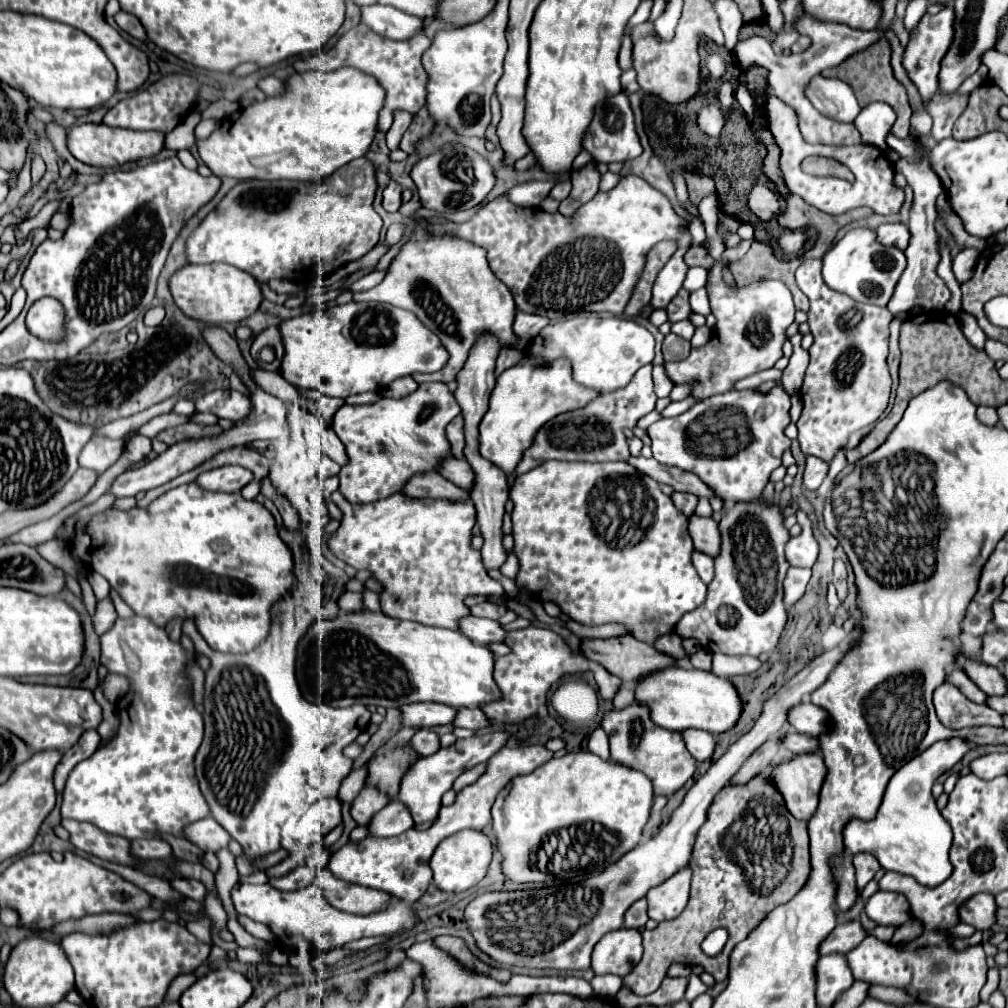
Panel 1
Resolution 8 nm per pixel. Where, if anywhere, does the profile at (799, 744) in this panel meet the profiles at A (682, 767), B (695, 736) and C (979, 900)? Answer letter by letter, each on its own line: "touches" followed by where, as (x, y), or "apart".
A: apart
B: apart
C: apart

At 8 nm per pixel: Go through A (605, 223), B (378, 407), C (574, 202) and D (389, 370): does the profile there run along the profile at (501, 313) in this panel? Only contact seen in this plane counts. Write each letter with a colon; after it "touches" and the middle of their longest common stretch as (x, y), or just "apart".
A: touches (486, 258)
B: touches (433, 381)
C: apart
D: touches (421, 323)

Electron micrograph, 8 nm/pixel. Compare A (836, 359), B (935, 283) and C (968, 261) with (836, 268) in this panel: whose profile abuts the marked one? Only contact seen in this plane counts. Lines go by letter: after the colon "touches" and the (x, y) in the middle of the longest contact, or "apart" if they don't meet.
A: touches (843, 292)
B: touches (899, 277)
C: apart

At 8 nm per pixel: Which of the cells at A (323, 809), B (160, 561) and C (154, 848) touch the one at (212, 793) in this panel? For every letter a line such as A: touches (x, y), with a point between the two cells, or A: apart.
A: touches (317, 800)
B: touches (270, 608)
C: apart

